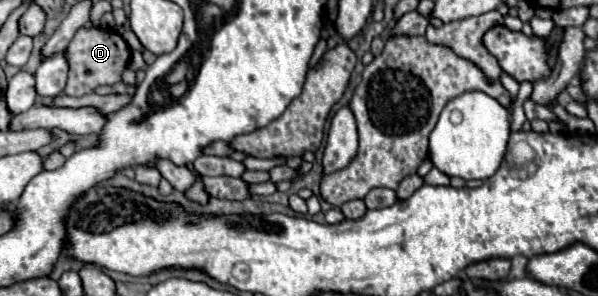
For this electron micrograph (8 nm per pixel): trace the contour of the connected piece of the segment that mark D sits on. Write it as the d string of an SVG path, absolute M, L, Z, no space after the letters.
M82 28L82 30L76 32L70 46L66 48L66 56L68 56L68 62L70 62L66 94L68 96L84 96L84 94L92 92L96 86L120 82L122 70L130 62L130 48L122 40L122 36L116 34L114 30Z

